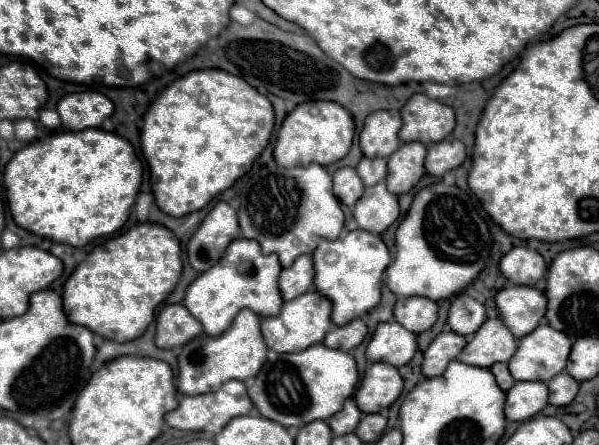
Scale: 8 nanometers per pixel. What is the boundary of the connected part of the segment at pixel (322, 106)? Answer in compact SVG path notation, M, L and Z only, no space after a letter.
M308 101L286 115L274 145L274 159L280 167L296 167L310 163L330 165L340 161L348 153L352 137L354 121L342 105L334 101Z

